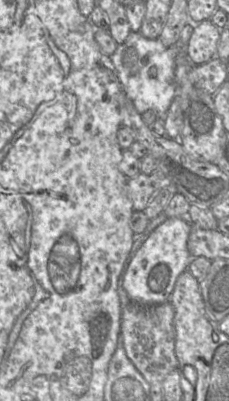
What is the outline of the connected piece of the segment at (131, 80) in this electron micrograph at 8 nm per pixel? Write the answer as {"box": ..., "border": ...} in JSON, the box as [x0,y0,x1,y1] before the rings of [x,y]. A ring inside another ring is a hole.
{"box":[110,31,184,119],"border":[[[131,31],[110,56],[125,95],[140,114],[153,110],[158,117],[165,119],[176,95],[175,64],[178,51],[184,51],[184,47],[180,44],[166,47],[159,39],[147,39],[139,31]]]}

